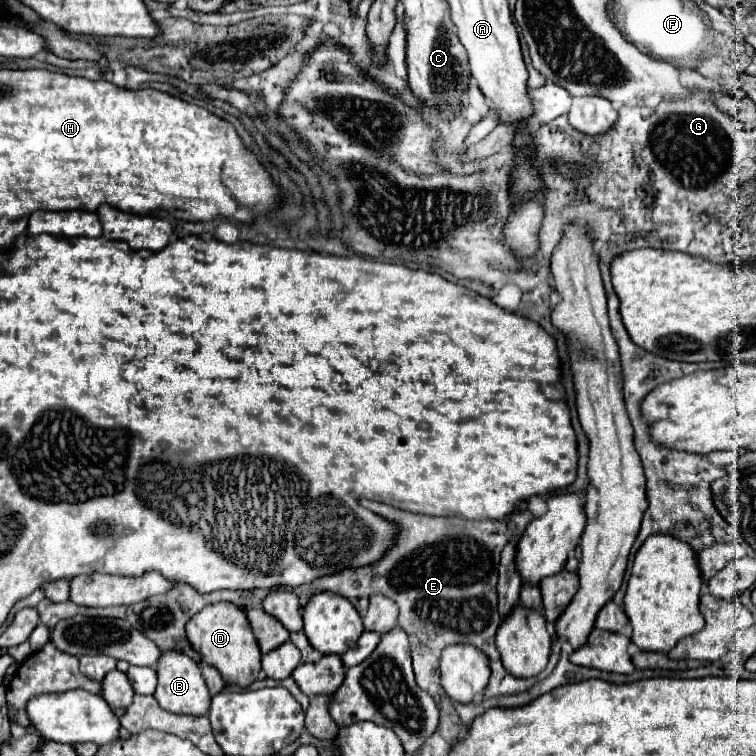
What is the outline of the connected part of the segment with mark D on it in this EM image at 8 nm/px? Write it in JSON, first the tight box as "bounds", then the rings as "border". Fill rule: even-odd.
{"bounds":[186,602,262,688],"border":[[[216,602],[216,604],[202,608],[186,624],[186,634],[194,650],[200,652],[206,664],[214,666],[222,674],[224,682],[246,688],[258,678],[262,652],[258,650],[258,642],[250,630],[250,622],[244,610],[240,610],[238,606],[230,602]]]}

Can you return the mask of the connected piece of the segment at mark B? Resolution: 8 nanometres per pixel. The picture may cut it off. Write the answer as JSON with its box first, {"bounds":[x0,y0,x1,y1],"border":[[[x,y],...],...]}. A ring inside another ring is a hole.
{"bounds":[154,650,210,716],"border":[[[166,650],[160,654],[156,662],[156,672],[158,672],[158,688],[154,692],[154,698],[164,710],[174,714],[192,714],[192,716],[204,716],[208,712],[210,694],[202,678],[200,666],[192,658],[176,650]]]}

